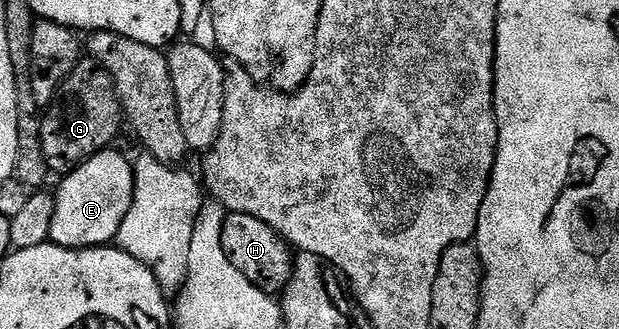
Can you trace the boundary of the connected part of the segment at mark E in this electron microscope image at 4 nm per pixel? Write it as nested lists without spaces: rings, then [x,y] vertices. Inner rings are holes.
[[[116,148],[98,152],[80,167],[67,173],[54,192],[50,240],[62,248],[94,248],[109,245],[133,202],[133,163]]]

